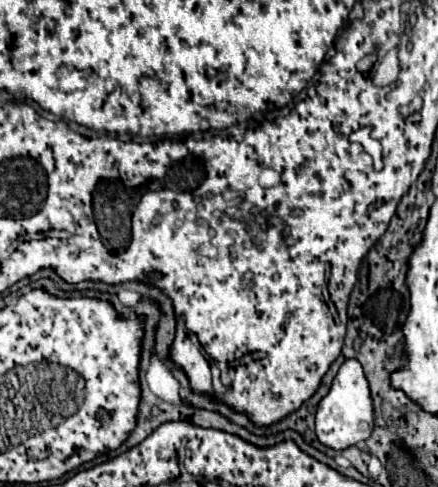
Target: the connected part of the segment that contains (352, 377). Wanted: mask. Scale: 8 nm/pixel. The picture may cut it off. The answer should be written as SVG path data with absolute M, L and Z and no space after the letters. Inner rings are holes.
M345 360L329 388L329 392L317 404L317 436L319 440L333 448L343 450L355 446L361 440L367 440L373 430L373 400L369 392L369 382L363 374L363 368L357 360Z

